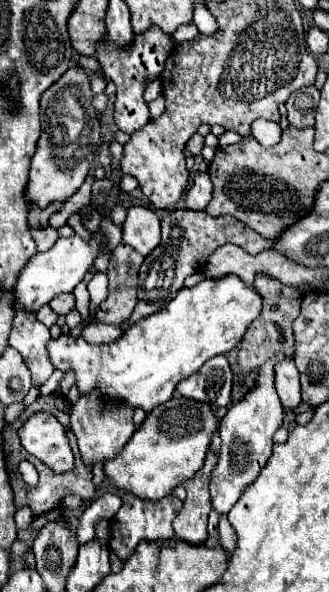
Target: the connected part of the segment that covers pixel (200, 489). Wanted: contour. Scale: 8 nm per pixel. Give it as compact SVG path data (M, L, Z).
M207 454L203 468L183 484L187 498L183 500L183 508L173 520L173 530L175 536L187 544L203 544L207 540L207 518L211 512L209 478L215 462L217 454Z

